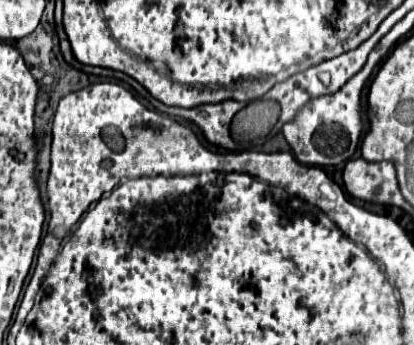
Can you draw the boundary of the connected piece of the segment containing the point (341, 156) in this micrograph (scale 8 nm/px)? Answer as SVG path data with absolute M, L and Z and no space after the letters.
M366 65L360 73L356 73L356 77L352 77L352 81L348 81L348 85L344 85L334 95L324 95L324 97L310 101L292 123L286 123L282 127L282 133L288 141L288 145L292 147L294 157L300 163L328 167L328 165L346 163L354 155L362 129L364 129L362 113L360 113L360 95L362 95L366 81L372 75L370 69L374 69L374 67Z

